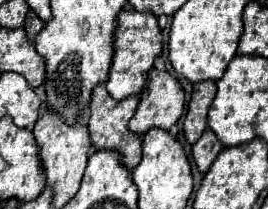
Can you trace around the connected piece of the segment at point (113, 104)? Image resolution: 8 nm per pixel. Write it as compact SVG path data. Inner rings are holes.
M104 84L94 88L92 102L90 102L90 120L88 120L88 132L90 132L90 142L96 150L116 150L120 154L122 166L130 172L138 166L142 158L142 142L138 134L132 134L128 130L128 120L134 116L134 110L138 106L138 98L126 98L126 100L114 100Z

